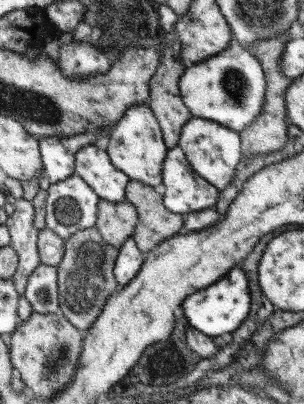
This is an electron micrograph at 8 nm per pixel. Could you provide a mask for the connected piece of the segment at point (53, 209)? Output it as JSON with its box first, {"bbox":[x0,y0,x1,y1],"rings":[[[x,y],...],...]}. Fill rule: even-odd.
{"bbox":[46,175,99,240],"rings":[[[77,175],[48,188],[46,201],[46,227],[66,240],[78,230],[95,226],[99,196]]]}

